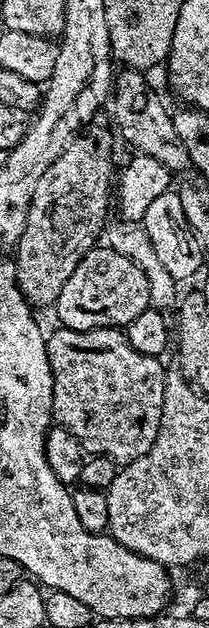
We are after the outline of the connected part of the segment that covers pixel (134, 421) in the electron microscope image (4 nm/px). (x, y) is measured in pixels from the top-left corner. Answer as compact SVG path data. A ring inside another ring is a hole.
M56 327L55 333L47 336L47 353L49 354L49 366L53 374L53 402L51 403L51 415L54 423L60 428L69 430L73 438L82 446L84 453L88 457L107 456L114 460L116 465L122 466L141 458L153 446L157 438L157 430L161 426L161 402L165 398L165 382L167 381L167 372L163 368L163 360L158 356L149 354L137 354L133 346L127 344L127 334L122 328L94 328L93 330L73 330L72 328Z

